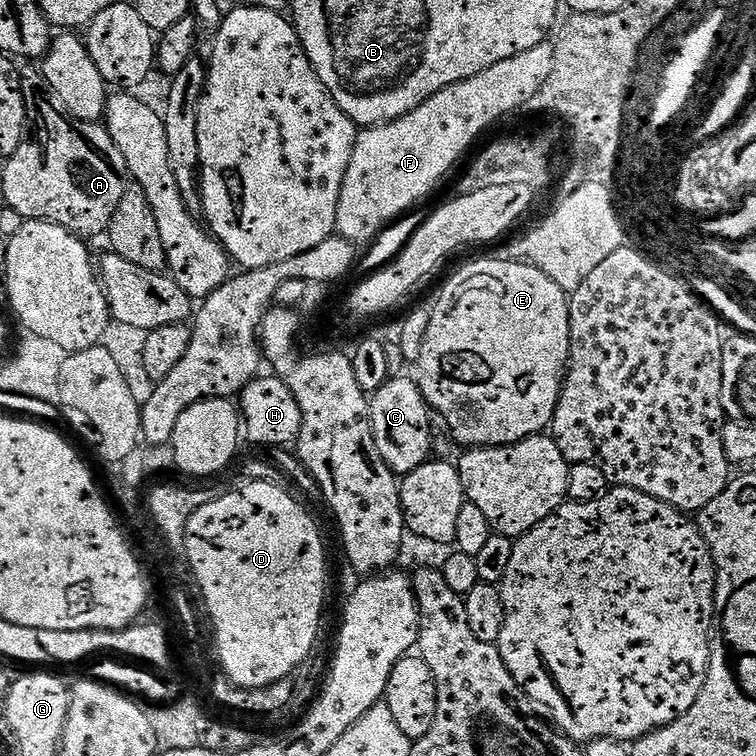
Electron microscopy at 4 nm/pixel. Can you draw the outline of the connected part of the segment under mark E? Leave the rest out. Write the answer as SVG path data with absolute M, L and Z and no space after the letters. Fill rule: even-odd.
M507 259L476 260L445 282L436 305L431 305L429 329L418 361L418 383L425 402L432 412L446 418L451 439L468 450L502 448L541 435L556 413L568 367L569 293L535 265Z

